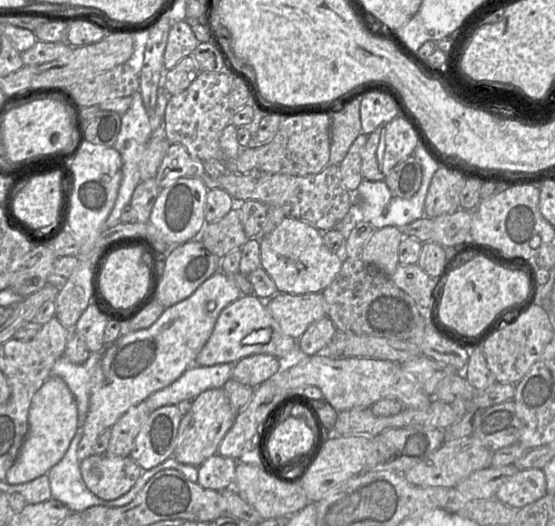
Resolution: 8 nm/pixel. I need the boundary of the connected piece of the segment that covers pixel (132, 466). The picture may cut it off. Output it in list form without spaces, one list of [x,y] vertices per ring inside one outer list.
[[[92,454],[79,463],[87,488],[103,500],[115,500],[126,494],[143,470],[128,456]]]

